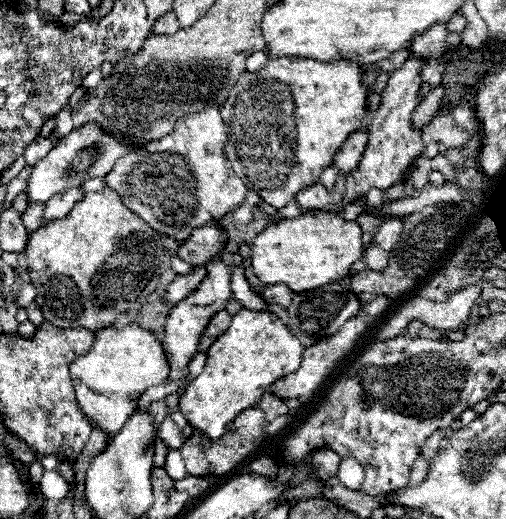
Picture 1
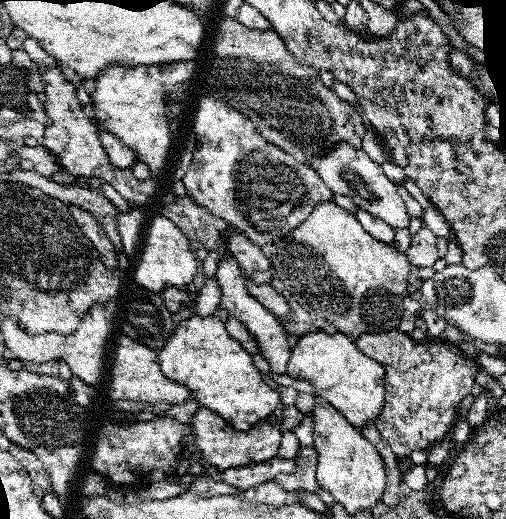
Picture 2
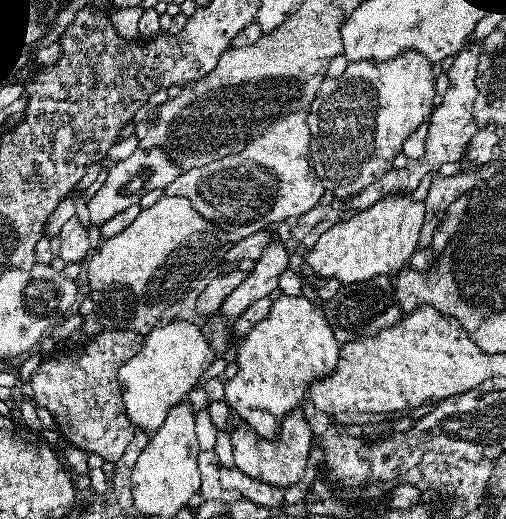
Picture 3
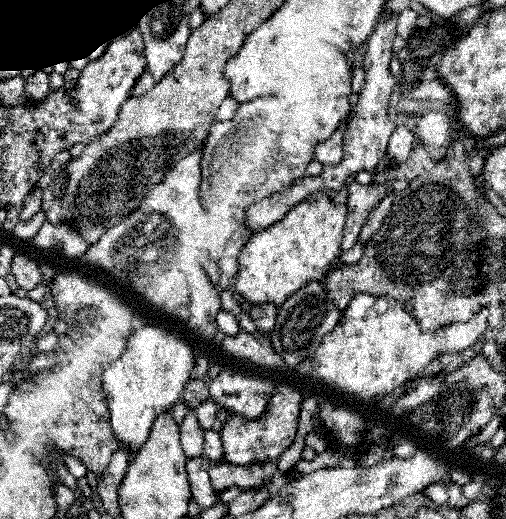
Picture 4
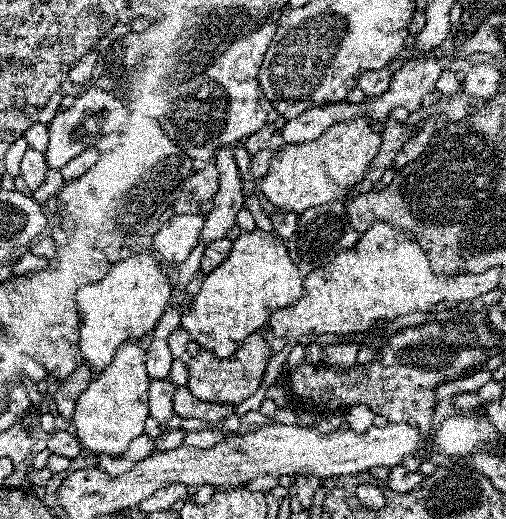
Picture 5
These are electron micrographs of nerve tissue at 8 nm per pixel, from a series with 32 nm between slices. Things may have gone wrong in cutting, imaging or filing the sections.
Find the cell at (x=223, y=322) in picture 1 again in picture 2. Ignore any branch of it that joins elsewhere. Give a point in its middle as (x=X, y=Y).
(x=236, y=331)

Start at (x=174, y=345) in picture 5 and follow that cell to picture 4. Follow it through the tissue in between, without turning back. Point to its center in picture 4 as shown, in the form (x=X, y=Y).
(x=207, y=412)

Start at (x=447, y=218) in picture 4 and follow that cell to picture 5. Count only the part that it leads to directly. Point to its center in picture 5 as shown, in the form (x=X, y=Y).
(x=469, y=201)

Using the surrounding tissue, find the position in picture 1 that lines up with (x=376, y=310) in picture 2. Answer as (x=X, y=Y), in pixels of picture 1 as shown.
(x=65, y=300)

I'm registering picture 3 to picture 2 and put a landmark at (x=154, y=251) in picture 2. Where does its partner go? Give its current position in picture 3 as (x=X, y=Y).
(x=347, y=252)

